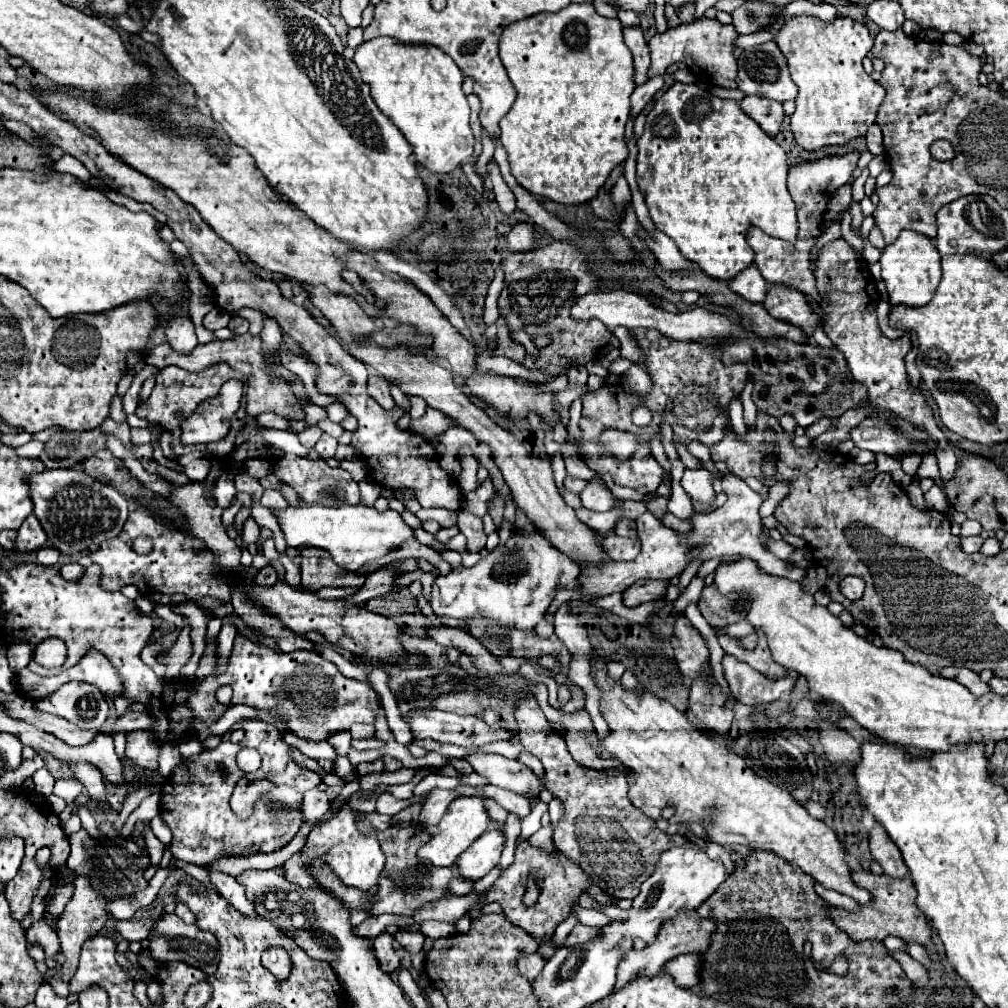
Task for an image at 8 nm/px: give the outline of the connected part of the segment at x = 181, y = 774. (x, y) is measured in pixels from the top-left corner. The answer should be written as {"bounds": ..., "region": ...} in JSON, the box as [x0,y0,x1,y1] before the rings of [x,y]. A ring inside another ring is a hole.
{"bounds":[161,719,323,865],"region":[[[241,719],[233,725],[231,731],[221,737],[221,743],[215,749],[211,751],[205,749],[201,755],[193,755],[187,759],[181,757],[181,763],[171,771],[171,775],[165,781],[165,787],[161,791],[161,819],[173,833],[173,841],[169,849],[175,859],[183,859],[195,865],[207,865],[209,861],[225,857],[225,855],[279,851],[297,835],[297,831],[301,829],[305,821],[303,813],[299,811],[303,793],[307,789],[319,787],[319,783],[323,781],[317,771],[293,761],[291,745],[283,741],[283,731],[277,725],[265,723],[265,721]],[[237,729],[243,731],[243,739],[239,743],[233,743],[231,731],[237,731]],[[241,747],[255,747],[261,753],[263,763],[257,771],[245,773],[237,767],[235,757]],[[215,763],[223,763],[229,771],[229,777],[223,779]],[[241,777],[247,777],[251,781],[267,779],[269,783],[273,783],[271,793],[255,803],[255,809],[251,817],[247,819],[239,819],[229,807],[229,797],[233,793],[235,783]],[[203,779],[207,781],[203,783]],[[289,823],[291,823],[291,831],[287,829]],[[203,843],[211,843],[205,847],[207,851],[203,851]]]}

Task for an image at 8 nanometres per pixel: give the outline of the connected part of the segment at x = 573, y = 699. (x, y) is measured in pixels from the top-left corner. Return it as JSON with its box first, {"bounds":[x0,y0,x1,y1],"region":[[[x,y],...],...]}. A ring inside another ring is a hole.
{"bounds":[562,682,586,713],"region":[[[573,682],[569,683],[568,687],[570,690],[570,698],[562,710],[566,713],[572,713],[584,708],[586,704],[586,695],[583,690]]]}

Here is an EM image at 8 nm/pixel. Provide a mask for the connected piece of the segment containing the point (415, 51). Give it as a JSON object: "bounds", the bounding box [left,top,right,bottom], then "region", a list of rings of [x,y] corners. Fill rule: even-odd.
{"bounds":[353,37,475,173],"region":[[[379,37],[361,43],[353,61],[369,85],[377,107],[413,145],[419,165],[433,173],[451,173],[473,155],[475,139],[469,127],[467,97],[461,89],[463,73],[441,49]]]}

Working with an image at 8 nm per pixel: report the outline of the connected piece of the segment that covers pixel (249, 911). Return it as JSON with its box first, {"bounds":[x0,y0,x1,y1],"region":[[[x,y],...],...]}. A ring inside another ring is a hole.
{"bounds":[209,871,257,917],"region":[[[209,871],[209,879],[211,879],[211,883],[215,885],[215,889],[217,889],[237,911],[241,911],[243,915],[249,915],[249,917],[257,917],[251,901],[247,901],[247,897],[245,897],[245,889],[235,881],[233,875],[227,875],[227,873],[221,873],[221,871]]]}

